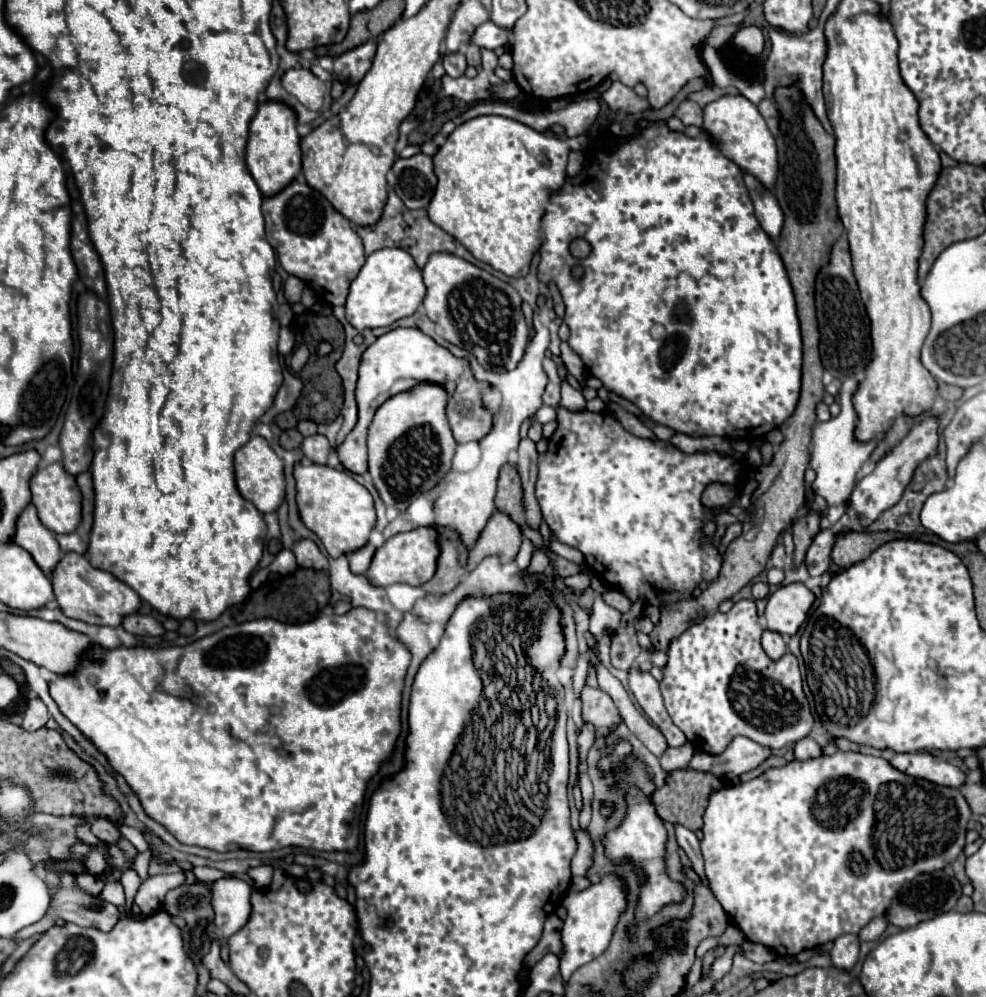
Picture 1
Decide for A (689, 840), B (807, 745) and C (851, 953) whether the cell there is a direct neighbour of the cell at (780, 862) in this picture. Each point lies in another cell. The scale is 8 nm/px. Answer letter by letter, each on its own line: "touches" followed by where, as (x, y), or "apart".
A: touches (703, 863)
B: touches (807, 759)
C: touches (845, 934)

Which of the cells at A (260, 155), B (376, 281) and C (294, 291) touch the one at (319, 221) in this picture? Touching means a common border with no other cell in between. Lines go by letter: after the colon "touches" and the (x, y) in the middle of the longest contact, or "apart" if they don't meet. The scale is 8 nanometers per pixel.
A: touches (281, 188)
B: touches (354, 279)
C: touches (298, 277)

